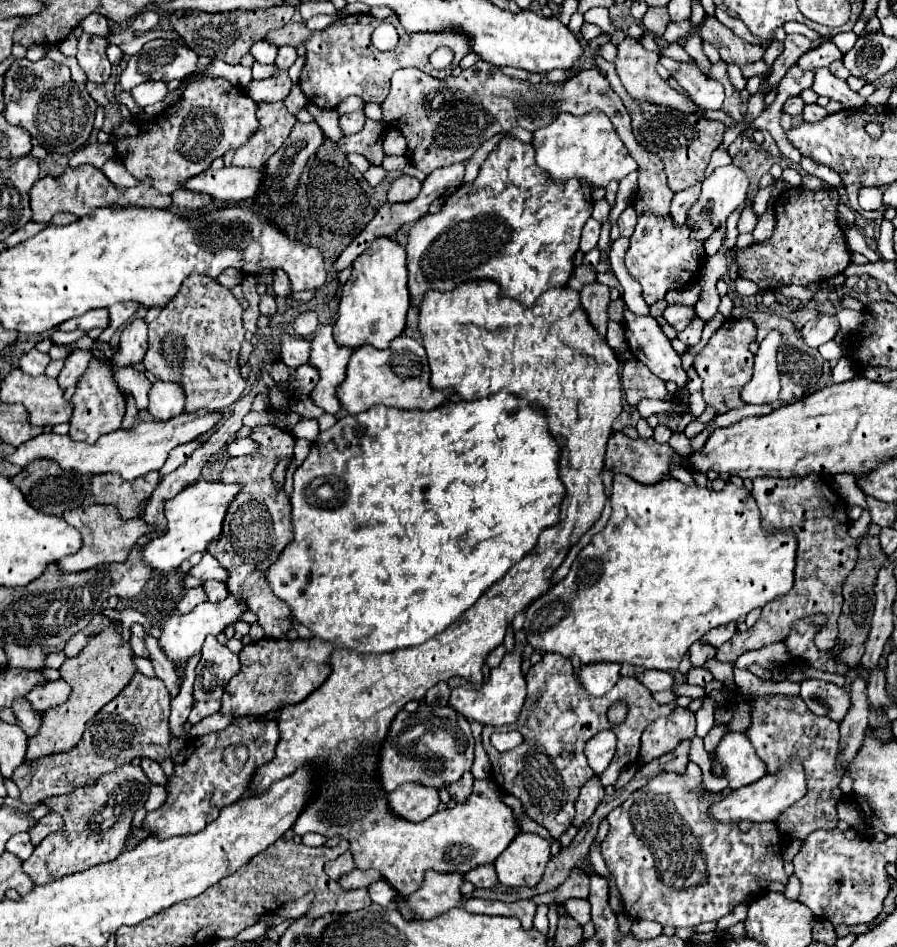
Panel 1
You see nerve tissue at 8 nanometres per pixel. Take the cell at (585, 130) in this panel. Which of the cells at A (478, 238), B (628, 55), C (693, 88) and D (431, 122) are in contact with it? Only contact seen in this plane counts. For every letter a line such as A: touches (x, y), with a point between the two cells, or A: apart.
A: touches (545, 172)
B: apart
C: apart
D: touches (610, 122)

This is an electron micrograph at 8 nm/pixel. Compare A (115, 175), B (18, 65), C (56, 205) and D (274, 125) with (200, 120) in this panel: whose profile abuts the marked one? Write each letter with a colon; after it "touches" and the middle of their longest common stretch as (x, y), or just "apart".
A: touches (126, 169)
B: touches (90, 94)
C: touches (155, 188)
D: touches (251, 134)

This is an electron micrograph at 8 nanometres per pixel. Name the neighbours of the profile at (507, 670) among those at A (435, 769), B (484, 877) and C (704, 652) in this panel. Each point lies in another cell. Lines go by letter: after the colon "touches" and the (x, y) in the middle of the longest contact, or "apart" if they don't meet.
A: touches (457, 713)
B: apart
C: apart

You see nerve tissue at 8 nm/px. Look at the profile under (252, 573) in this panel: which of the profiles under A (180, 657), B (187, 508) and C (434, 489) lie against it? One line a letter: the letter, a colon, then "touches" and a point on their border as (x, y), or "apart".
A: touches (239, 600)
B: touches (226, 510)
C: touches (276, 559)

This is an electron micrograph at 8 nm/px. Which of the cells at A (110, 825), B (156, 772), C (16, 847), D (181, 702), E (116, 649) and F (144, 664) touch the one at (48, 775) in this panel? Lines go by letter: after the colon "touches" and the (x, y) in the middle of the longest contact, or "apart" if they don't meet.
A: touches (87, 784)
B: touches (158, 764)
C: apart
D: touches (169, 716)
E: touches (57, 752)
F: touches (145, 675)

